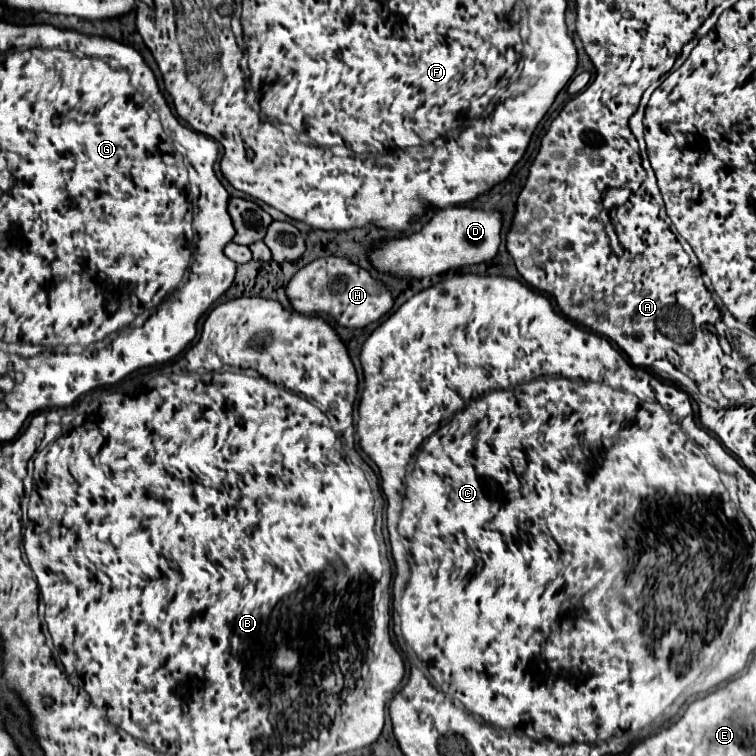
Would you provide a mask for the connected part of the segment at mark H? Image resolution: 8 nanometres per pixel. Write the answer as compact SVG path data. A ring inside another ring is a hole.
M318 258L300 268L286 286L286 296L298 314L328 314L338 326L364 328L370 322L380 320L392 308L390 290L374 280L364 268L352 264L346 258Z

